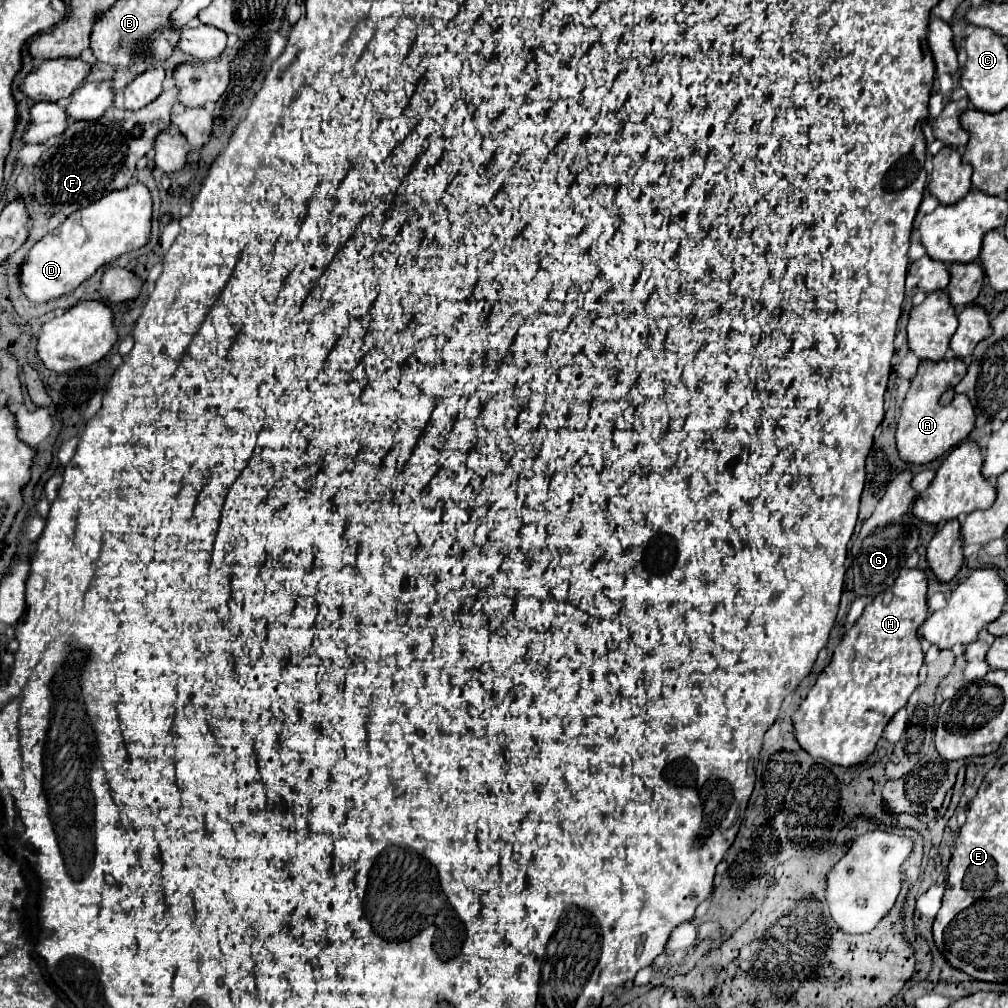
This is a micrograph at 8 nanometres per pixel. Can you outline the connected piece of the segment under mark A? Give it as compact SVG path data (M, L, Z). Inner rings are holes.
M956 356L944 358L940 362L920 362L918 372L912 378L912 384L902 402L902 412L898 418L896 444L898 444L902 460L914 462L914 464L928 464L968 438L976 422L974 408L968 396L956 394L950 404L946 406L940 404L940 396L950 386L956 386L964 378L966 368L968 368L966 362Z

